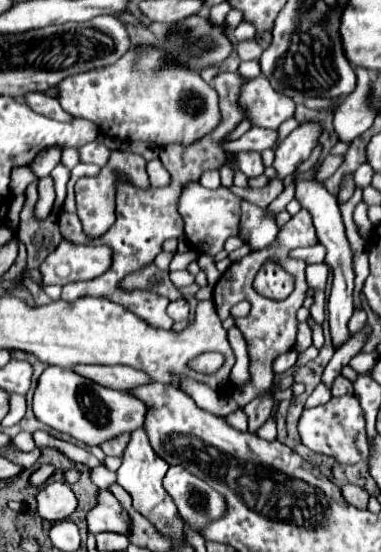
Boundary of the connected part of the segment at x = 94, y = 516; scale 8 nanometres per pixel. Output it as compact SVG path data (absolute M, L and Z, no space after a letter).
M109 490L99 492L99 502L87 514L87 522L89 522L91 534L115 532L115 534L129 536L129 530L131 530L129 514L123 510L121 502Z

